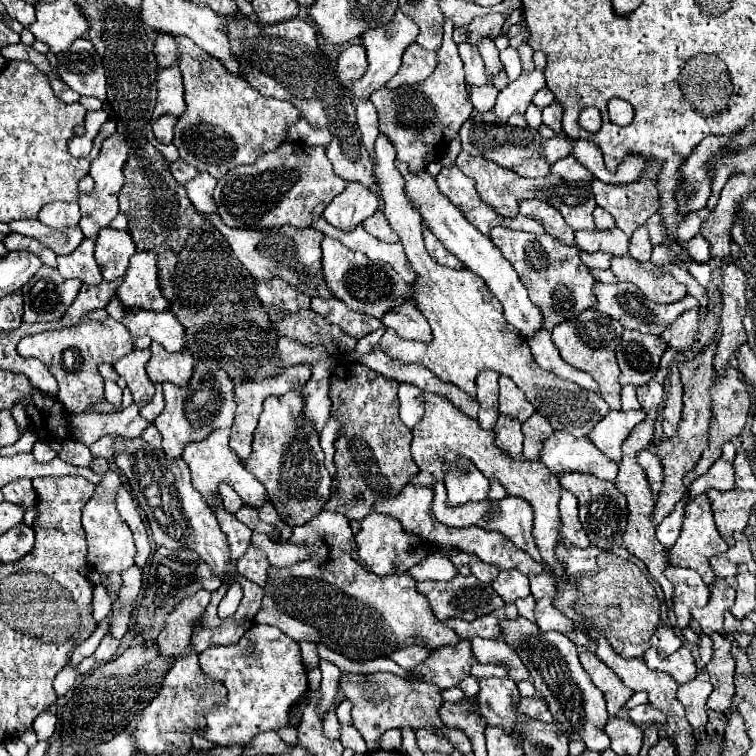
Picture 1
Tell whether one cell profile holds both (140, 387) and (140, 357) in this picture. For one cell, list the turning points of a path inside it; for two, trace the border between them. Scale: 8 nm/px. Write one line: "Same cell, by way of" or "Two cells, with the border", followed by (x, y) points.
Same cell, by way of (139, 377)

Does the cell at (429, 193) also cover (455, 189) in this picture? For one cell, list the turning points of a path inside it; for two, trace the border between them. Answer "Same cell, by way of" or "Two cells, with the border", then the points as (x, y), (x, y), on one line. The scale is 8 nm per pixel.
Two cells, with the border (436, 177), (439, 190), (455, 206), (461, 209), (465, 218), (483, 234), (490, 235)

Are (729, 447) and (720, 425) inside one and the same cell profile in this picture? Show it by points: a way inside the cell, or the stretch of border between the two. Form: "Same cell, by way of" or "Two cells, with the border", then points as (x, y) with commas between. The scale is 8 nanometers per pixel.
Two cells, with the border (688, 493), (690, 492), (691, 484), (699, 476), (705, 474), (721, 457), (723, 444), (729, 442)

